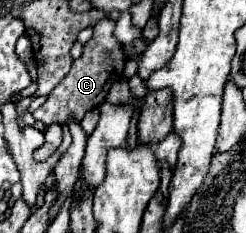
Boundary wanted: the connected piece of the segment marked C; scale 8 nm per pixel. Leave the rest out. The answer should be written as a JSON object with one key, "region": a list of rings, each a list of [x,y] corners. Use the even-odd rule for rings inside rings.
{"region":[[[103,19],[97,27],[93,27],[95,33],[93,37],[85,43],[83,47],[83,55],[73,61],[71,71],[65,75],[65,79],[51,91],[51,95],[47,97],[47,101],[33,113],[33,117],[37,121],[43,121],[45,125],[51,123],[67,123],[67,119],[71,115],[75,115],[75,119],[83,119],[83,115],[89,109],[99,107],[99,103],[105,101],[111,83],[123,77],[123,67],[125,67],[125,53],[121,51],[121,43],[113,37],[113,29],[115,29],[115,21],[111,19]]]}

